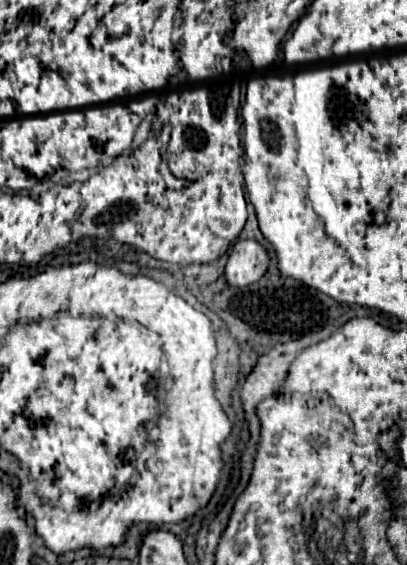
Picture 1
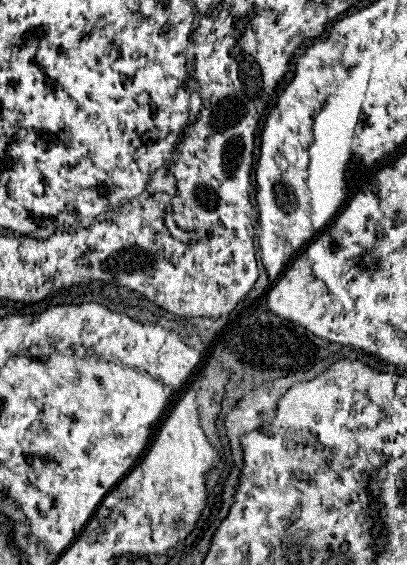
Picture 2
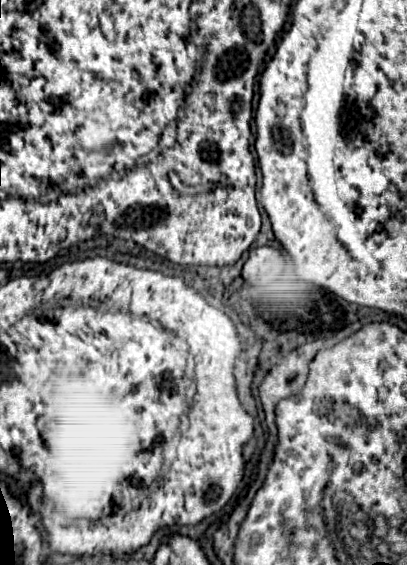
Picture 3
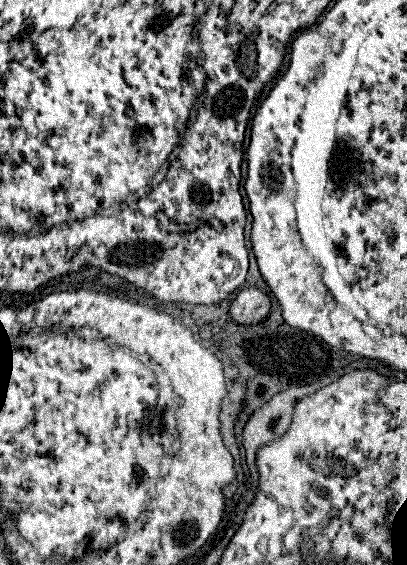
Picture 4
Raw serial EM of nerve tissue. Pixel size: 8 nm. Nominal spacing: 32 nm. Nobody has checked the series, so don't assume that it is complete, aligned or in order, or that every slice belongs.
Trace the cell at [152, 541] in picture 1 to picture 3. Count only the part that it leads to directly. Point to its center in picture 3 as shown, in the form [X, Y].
[180, 562]

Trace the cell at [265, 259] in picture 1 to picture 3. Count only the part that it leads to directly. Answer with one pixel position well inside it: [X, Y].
[265, 266]

